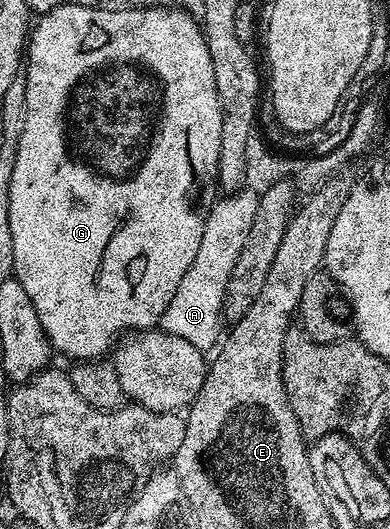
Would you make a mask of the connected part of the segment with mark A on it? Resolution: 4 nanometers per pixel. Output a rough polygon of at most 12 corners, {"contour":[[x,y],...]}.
{"contour":[[259,194],[206,211],[197,256],[158,329],[204,352],[220,341],[233,264]]}

